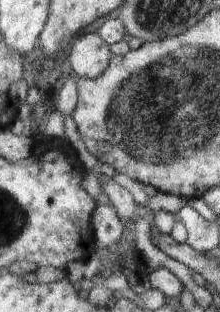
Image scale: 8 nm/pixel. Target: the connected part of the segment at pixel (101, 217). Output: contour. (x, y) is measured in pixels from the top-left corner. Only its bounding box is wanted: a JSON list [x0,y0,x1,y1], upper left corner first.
[91,203,124,249]

